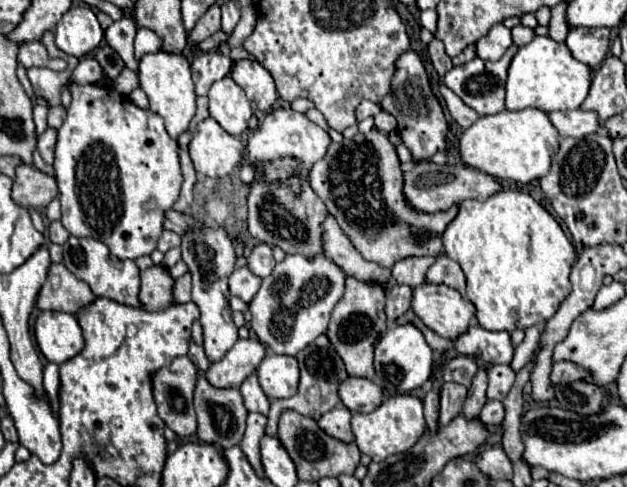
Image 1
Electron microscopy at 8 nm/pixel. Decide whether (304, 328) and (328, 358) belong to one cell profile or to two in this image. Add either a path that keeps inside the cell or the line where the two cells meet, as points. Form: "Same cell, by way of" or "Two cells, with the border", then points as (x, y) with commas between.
Two cells, with the border (295, 357), (302, 349), (311, 345), (316, 340), (316, 337), (326, 332)

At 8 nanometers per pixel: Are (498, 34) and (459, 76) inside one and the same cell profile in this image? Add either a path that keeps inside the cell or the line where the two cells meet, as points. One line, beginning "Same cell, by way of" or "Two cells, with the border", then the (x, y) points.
Two cells, with the border (477, 56), (480, 57), (480, 59), (498, 61), (498, 59), (501, 59), (504, 56), (504, 53), (506, 53), (506, 51), (513, 45), (513, 43)

